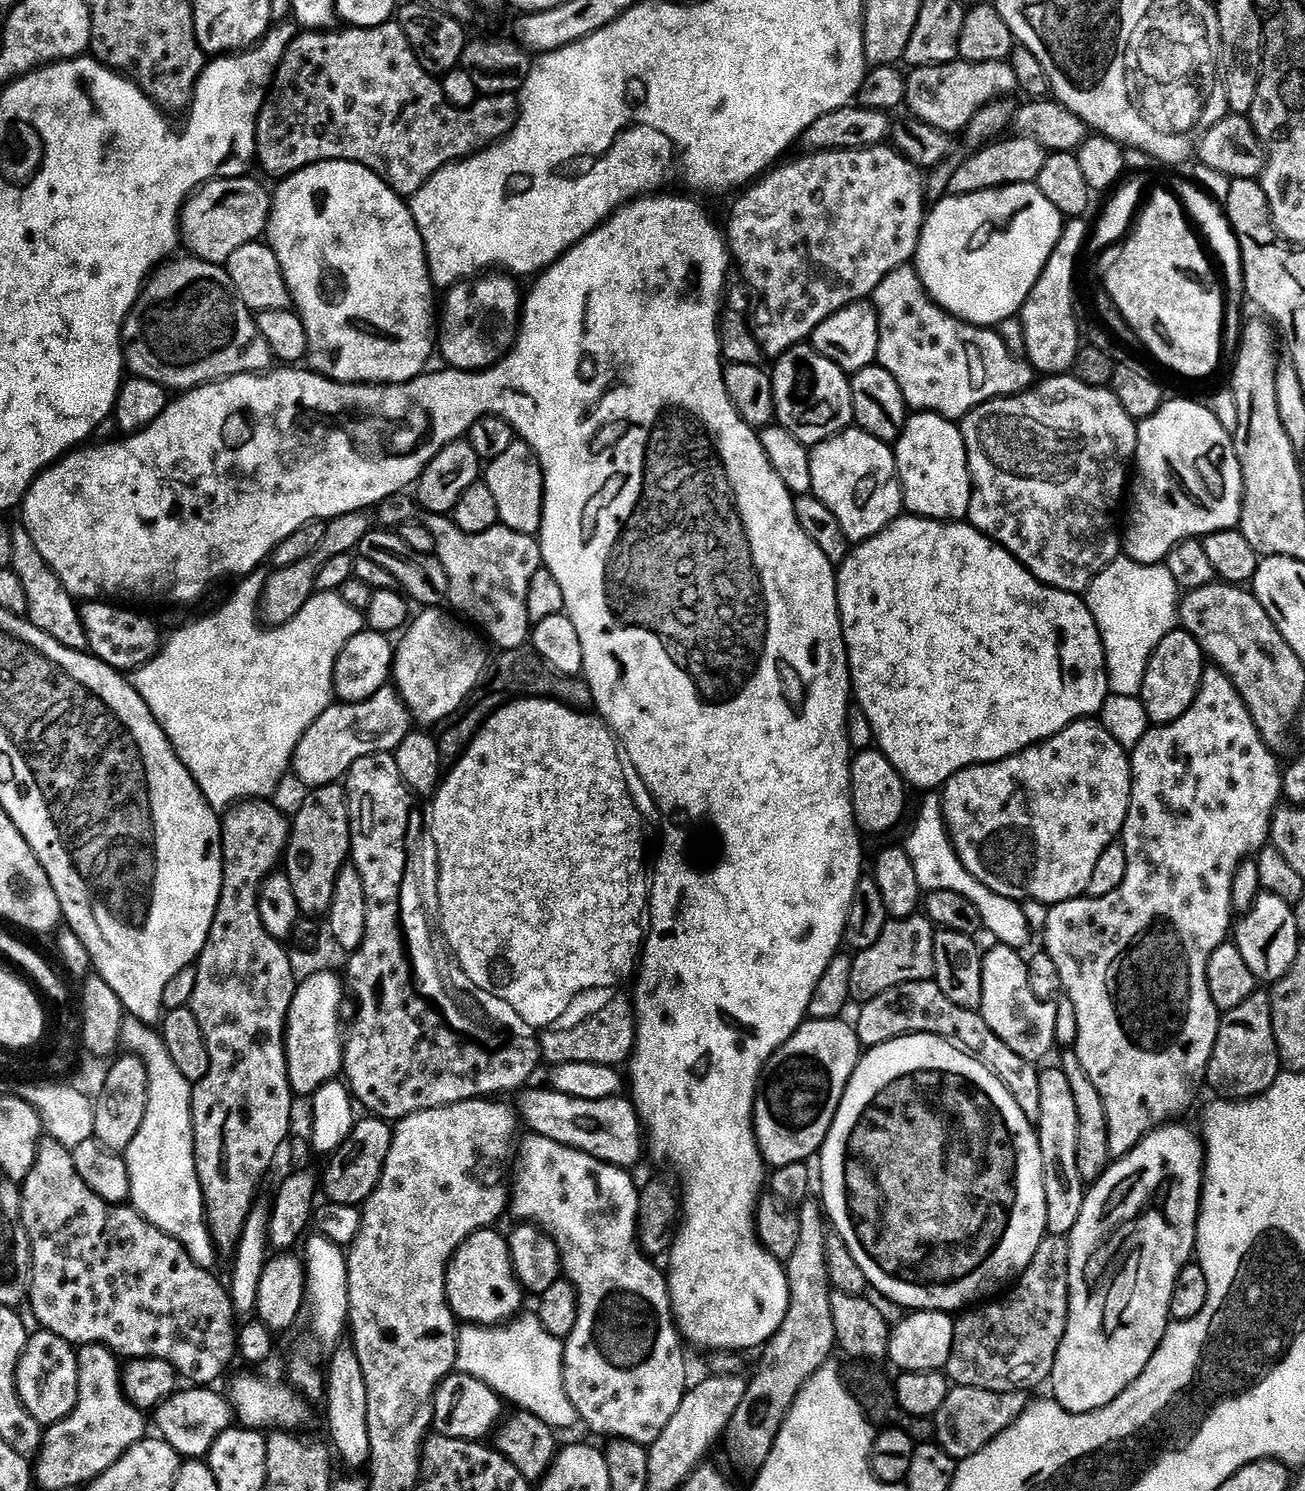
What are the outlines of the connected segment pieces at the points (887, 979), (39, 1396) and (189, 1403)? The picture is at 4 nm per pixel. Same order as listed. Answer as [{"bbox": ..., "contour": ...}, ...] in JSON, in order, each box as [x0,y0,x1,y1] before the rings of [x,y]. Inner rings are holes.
[{"bbox":[852,914,938,997],"contour":[[[911,914],[889,919],[882,938],[874,946],[859,949],[852,956],[852,990],[857,997],[877,996],[902,982],[932,980],[938,972],[938,928],[927,915]]]},{"bbox":[17,1331,80,1426],"contour":[[[33,1331],[21,1360],[17,1388],[20,1400],[40,1425],[51,1426],[65,1420],[76,1409],[80,1398],[80,1358],[77,1349],[58,1334]]]},{"bbox":[154,1386,233,1458],"contour":[[[188,1386],[177,1391],[169,1400],[163,1400],[155,1409],[154,1428],[159,1435],[184,1458],[204,1458],[214,1446],[214,1442],[228,1428],[233,1427],[233,1405],[229,1397],[224,1396],[212,1386]]]}]

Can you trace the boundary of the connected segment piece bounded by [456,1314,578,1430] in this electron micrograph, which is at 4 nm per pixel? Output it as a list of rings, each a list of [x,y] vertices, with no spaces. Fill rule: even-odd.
[[[521,1315],[503,1326],[464,1326],[459,1329],[460,1354],[456,1359],[456,1368],[461,1373],[472,1375],[489,1384],[495,1392],[507,1401],[514,1400],[532,1416],[542,1418],[542,1422],[552,1428],[563,1430],[578,1424],[578,1413],[568,1401],[568,1392],[564,1388],[564,1346],[565,1341],[550,1334],[540,1321],[539,1315]]]

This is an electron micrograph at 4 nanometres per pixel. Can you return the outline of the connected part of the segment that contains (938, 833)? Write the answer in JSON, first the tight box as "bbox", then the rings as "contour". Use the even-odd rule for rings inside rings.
{"bbox":[906,794,1034,950],"contour":[[[932,794],[928,801],[920,808],[920,821],[912,828],[912,837],[906,841],[906,847],[912,853],[912,861],[918,870],[918,882],[921,889],[935,890],[937,888],[959,888],[966,890],[974,902],[982,910],[983,927],[989,928],[1001,944],[1008,944],[1014,949],[1024,950],[1028,939],[1034,936],[1034,931],[1028,925],[1024,905],[1018,899],[1011,900],[1008,896],[999,896],[991,892],[984,884],[975,880],[973,873],[966,867],[963,859],[958,855],[944,818],[944,809],[939,795]]]}

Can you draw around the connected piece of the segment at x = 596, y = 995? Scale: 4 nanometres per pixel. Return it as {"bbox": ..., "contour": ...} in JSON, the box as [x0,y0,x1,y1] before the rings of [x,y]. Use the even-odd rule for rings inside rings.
{"bbox":[539,986,636,1067],"contour":[[[616,986],[612,989],[593,988],[576,997],[571,1009],[573,1017],[576,1016],[580,1022],[566,1028],[560,1028],[564,1026],[550,1028],[541,1033],[539,1042],[543,1061],[545,1063],[550,1062],[549,1065],[552,1066],[565,1064],[566,1062],[594,1062],[595,1064],[617,1067],[623,1065],[622,1062],[627,1063],[631,1059],[635,1049],[636,1024],[634,1021],[635,1009],[631,993],[629,991],[627,993],[623,988],[622,986]]]}

